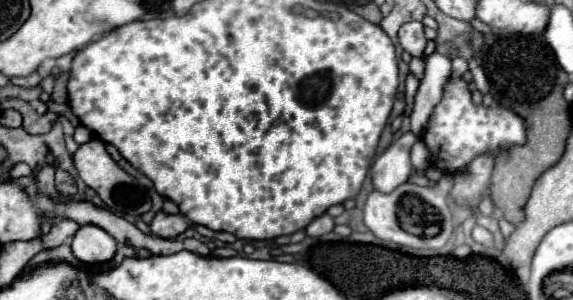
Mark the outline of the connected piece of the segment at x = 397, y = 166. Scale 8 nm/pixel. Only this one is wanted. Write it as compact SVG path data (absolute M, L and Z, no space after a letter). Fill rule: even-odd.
M404 133L398 141L394 141L372 165L372 183L374 189L382 193L394 191L398 185L406 183L412 173L410 149L416 143L414 133Z

